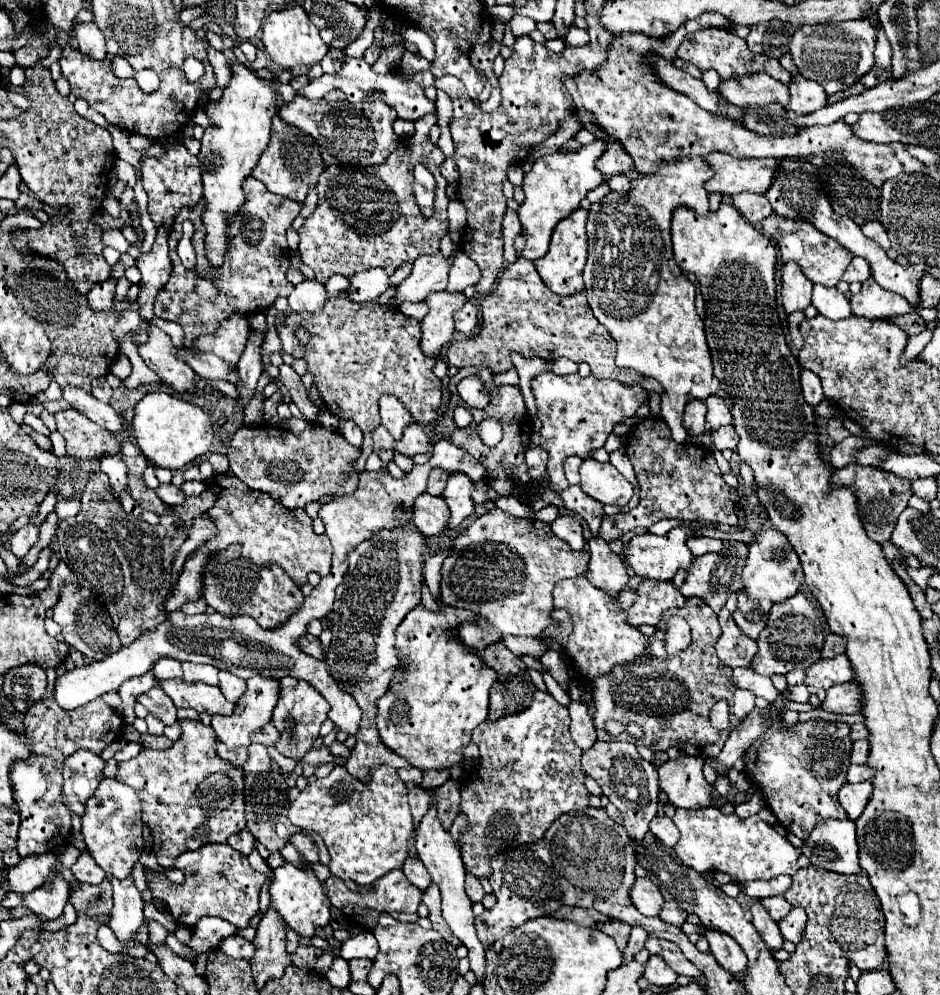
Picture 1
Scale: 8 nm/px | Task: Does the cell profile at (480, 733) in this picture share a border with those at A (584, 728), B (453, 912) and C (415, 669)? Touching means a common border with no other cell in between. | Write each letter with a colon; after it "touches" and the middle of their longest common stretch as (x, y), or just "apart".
A: touches (570, 733)
B: touches (462, 862)
C: touches (475, 728)

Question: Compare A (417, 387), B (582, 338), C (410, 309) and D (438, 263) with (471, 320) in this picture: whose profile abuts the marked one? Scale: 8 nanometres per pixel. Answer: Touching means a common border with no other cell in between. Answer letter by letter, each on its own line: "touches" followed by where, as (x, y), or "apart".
A: apart
B: touches (480, 322)
C: apart
D: apart

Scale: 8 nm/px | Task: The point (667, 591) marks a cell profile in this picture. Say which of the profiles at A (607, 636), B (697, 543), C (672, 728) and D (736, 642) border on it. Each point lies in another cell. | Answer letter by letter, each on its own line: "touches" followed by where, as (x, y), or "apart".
A: touches (628, 623)
B: apart
C: touches (681, 606)
D: apart

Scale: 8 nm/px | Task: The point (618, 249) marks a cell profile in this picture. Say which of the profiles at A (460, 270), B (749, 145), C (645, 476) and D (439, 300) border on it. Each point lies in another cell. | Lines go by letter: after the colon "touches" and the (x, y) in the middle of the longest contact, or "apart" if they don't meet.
A: apart
B: touches (670, 160)
C: touches (671, 434)
D: apart

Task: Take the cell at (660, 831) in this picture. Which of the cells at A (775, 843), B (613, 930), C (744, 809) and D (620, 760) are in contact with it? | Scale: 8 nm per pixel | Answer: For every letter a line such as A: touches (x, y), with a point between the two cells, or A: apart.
A: touches (678, 830)
B: apart
C: apart
D: touches (650, 823)

